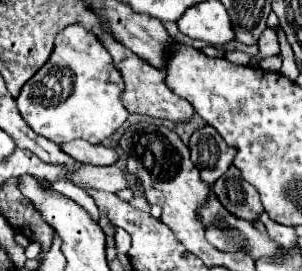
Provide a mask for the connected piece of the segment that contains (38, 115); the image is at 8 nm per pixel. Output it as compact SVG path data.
M70 24L58 32L48 62L24 84L16 104L26 124L56 144L76 138L100 144L128 118L128 110L120 102L122 90L122 74L114 68L102 42L82 24Z

